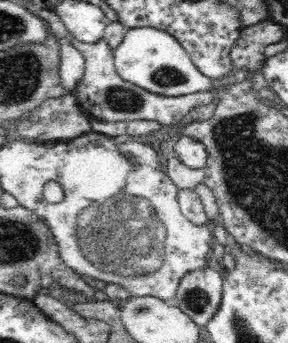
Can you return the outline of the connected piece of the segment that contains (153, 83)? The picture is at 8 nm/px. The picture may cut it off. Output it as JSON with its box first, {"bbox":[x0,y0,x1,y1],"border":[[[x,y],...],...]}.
{"bbox":[113,28,217,97],"border":[[[128,28],[123,41],[113,52],[119,77],[148,93],[178,97],[217,88],[213,80],[197,70],[181,44],[168,32],[155,28]]]}

